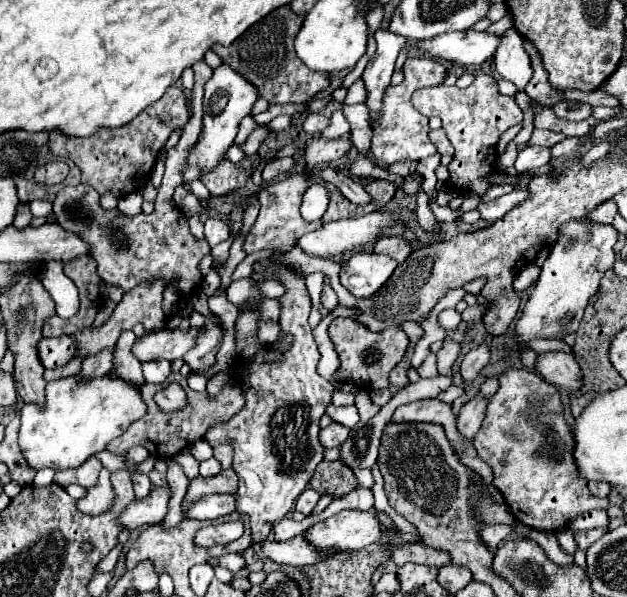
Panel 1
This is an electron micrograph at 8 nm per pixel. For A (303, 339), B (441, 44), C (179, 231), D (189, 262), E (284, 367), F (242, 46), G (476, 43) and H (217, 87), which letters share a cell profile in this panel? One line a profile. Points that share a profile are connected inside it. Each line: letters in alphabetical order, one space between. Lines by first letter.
A E
B G
C D
F
H

